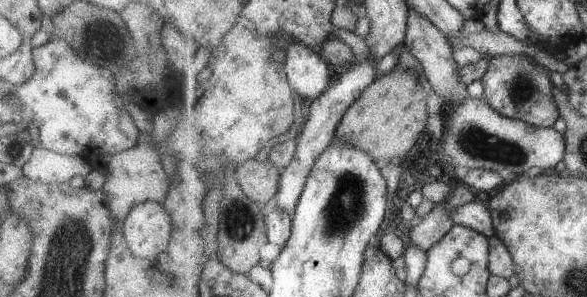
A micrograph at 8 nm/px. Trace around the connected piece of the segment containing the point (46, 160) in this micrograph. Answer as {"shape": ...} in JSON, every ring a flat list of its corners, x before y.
{"shape":[[39,146,33,148,30,159,22,165,21,175,36,183,58,185,76,175,83,178,90,170,90,165,82,156,59,154]]}

